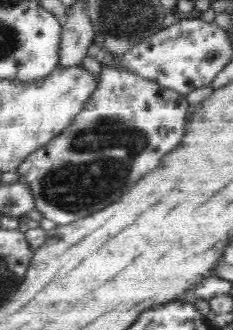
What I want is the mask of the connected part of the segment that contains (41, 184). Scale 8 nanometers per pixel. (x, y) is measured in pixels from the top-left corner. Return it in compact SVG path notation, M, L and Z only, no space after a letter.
M103 66L98 89L90 101L65 130L25 157L17 168L18 181L27 185L34 199L34 209L42 218L55 222L56 226L73 225L117 202L149 170L159 168L163 156L181 146L192 110L187 95L171 87L143 78L136 70Z

